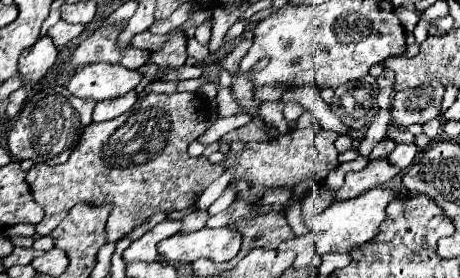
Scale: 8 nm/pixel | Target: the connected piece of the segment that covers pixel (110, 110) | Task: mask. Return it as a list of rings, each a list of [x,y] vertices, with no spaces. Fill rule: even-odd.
[[[130,91],[122,99],[116,99],[116,101],[110,101],[110,103],[96,103],[96,107],[94,107],[94,123],[110,121],[110,119],[126,113],[136,103],[136,99],[138,99],[136,91]]]

